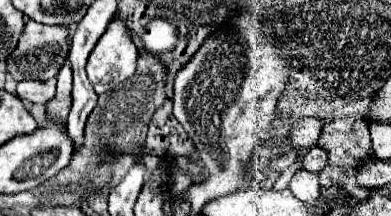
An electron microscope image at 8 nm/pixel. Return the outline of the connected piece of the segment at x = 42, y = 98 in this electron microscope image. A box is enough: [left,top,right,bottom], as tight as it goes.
[17,77,56,104]

